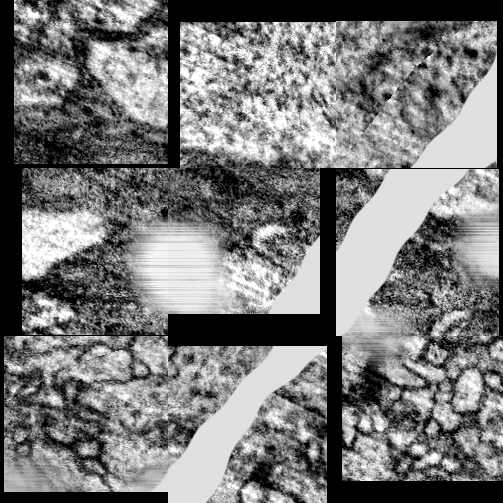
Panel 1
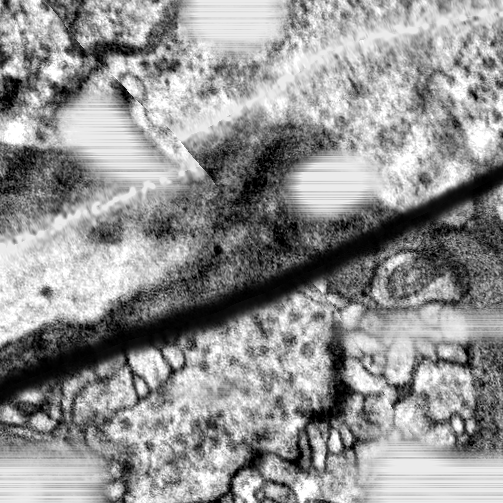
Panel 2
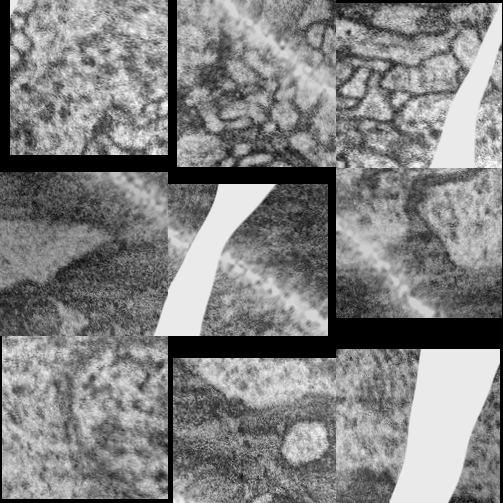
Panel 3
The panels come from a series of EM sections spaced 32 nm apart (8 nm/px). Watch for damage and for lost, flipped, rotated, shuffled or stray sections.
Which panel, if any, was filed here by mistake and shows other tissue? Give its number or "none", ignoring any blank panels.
none

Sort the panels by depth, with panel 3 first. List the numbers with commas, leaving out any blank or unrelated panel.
3, 1, 2

